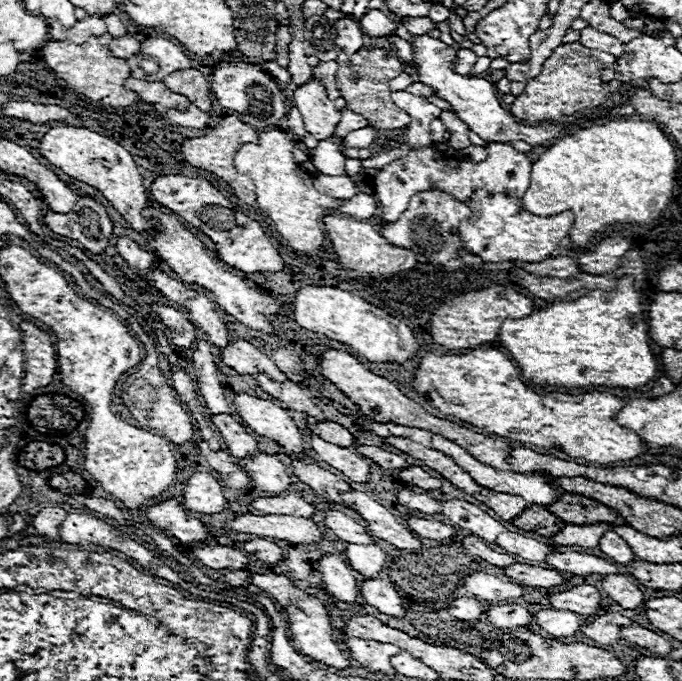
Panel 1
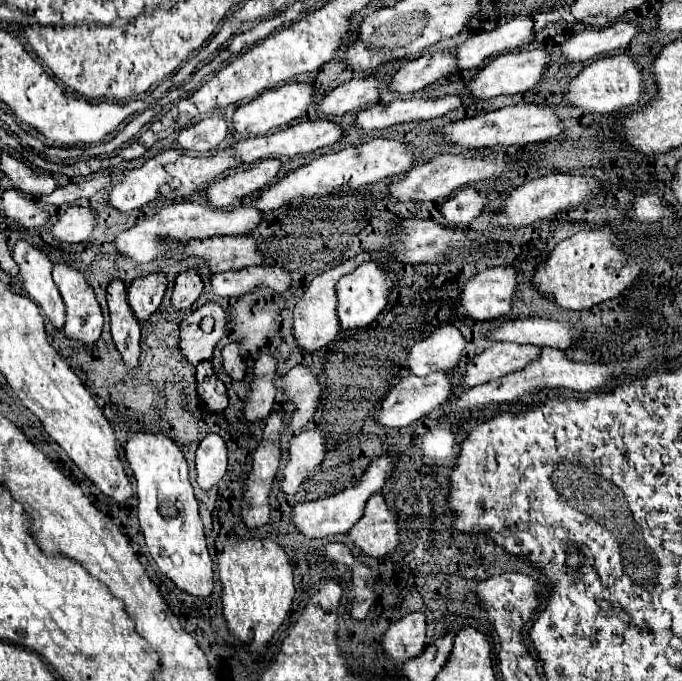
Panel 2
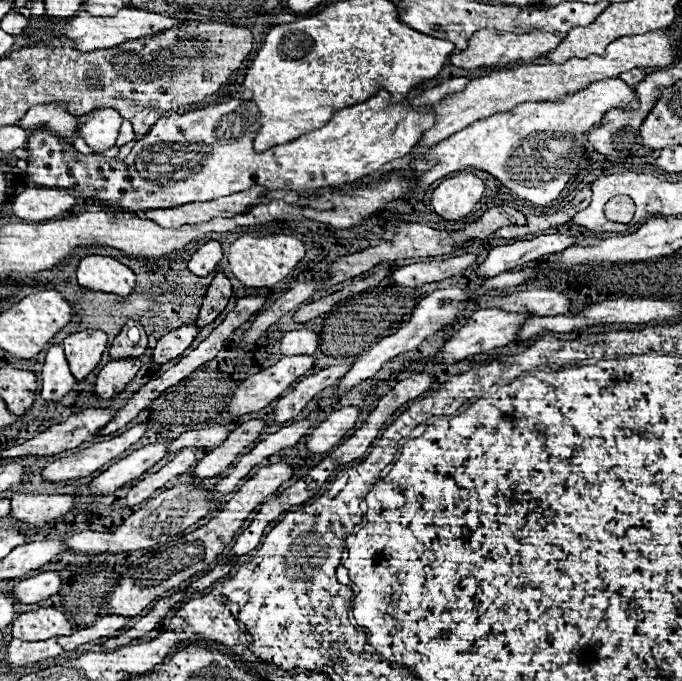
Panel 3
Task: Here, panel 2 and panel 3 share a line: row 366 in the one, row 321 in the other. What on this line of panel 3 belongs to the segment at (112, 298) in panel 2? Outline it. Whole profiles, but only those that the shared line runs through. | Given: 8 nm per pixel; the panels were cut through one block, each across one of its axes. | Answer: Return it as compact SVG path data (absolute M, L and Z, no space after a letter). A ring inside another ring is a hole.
M134 320L126 322L122 332L114 338L110 346L110 358L122 360L122 358L140 358L146 352L146 334L142 326Z

